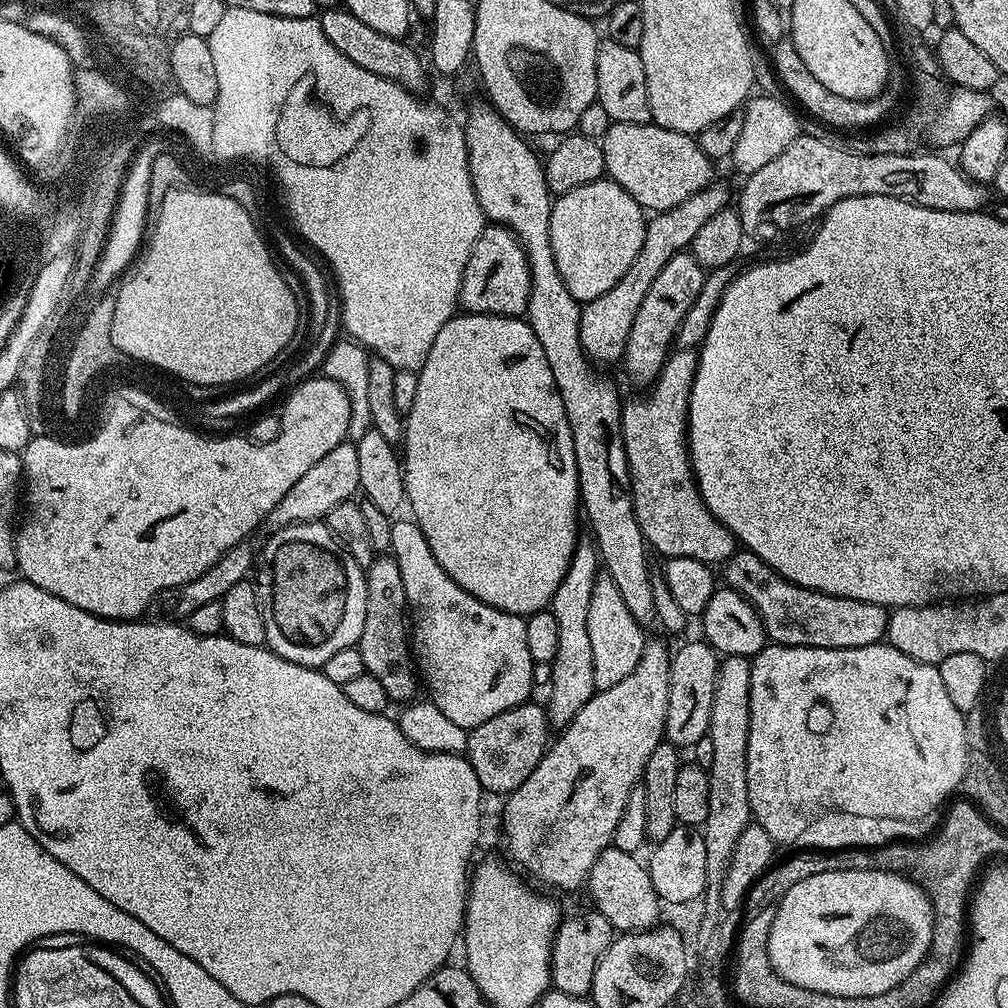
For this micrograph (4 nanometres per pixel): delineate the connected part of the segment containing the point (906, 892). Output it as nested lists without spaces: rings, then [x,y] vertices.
[[[873,868],[827,870],[796,882],[775,905],[768,940],[769,964],[788,983],[818,994],[862,998],[894,990],[932,946],[934,916],[928,895],[907,875]]]

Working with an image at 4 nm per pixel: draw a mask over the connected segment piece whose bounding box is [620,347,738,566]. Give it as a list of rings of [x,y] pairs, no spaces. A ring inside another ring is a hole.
[[[679,348],[671,353],[668,361],[662,366],[662,370],[652,381],[648,392],[645,396],[636,396],[632,401],[625,403],[620,409],[622,414],[622,442],[626,446],[626,462],[630,470],[630,478],[632,479],[632,501],[634,502],[634,514],[638,518],[638,526],[644,535],[644,542],[648,545],[653,553],[661,552],[661,557],[671,558],[681,556],[682,558],[698,558],[698,562],[709,566],[723,565],[725,560],[729,560],[732,553],[737,551],[738,541],[732,532],[718,518],[714,518],[714,514],[710,514],[710,510],[706,506],[706,502],[700,497],[700,489],[696,486],[696,478],[692,474],[692,460],[688,456],[688,407],[690,406],[690,390],[692,383],[696,377],[696,365],[698,356],[691,348]]]

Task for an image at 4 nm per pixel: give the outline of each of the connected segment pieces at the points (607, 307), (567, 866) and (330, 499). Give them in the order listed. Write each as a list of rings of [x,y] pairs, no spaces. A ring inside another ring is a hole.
[[[713,182],[702,190],[696,191],[677,207],[672,207],[670,211],[655,213],[645,223],[642,248],[638,252],[637,258],[634,258],[634,263],[630,265],[630,270],[626,270],[626,274],[622,274],[622,278],[618,278],[618,282],[614,282],[614,286],[610,286],[610,290],[606,290],[606,294],[598,294],[598,298],[587,301],[581,307],[580,345],[593,365],[612,364],[615,360],[617,363],[623,357],[626,350],[626,338],[630,338],[630,326],[634,326],[634,318],[638,315],[638,310],[642,307],[642,301],[646,299],[654,278],[658,278],[658,274],[662,274],[662,266],[666,266],[666,262],[677,253],[685,251],[702,226],[727,207],[728,203],[728,192],[725,186],[719,182]]]
[[[649,639],[642,650],[642,658],[638,658],[638,666],[634,666],[634,670],[630,670],[630,674],[626,674],[626,678],[622,678],[622,682],[618,682],[618,686],[601,688],[597,691],[595,696],[589,698],[582,706],[582,710],[578,710],[578,714],[575,718],[571,720],[570,723],[563,725],[561,732],[564,733],[562,733],[557,740],[555,737],[555,739],[547,745],[547,751],[538,764],[534,766],[533,772],[526,777],[521,785],[506,796],[506,799],[503,801],[505,802],[504,821],[501,822],[500,828],[504,831],[504,848],[508,851],[509,856],[507,856],[507,859],[511,861],[525,877],[533,876],[533,878],[528,878],[535,881],[537,885],[545,884],[545,886],[540,885],[545,889],[561,888],[564,892],[572,892],[575,888],[583,889],[588,879],[588,875],[590,874],[590,870],[594,866],[594,862],[600,857],[602,850],[611,845],[612,835],[618,826],[618,818],[622,818],[630,794],[641,783],[644,771],[646,770],[646,762],[650,762],[650,754],[654,754],[654,750],[665,739],[664,723],[666,722],[668,695],[670,694],[671,665],[672,658],[670,655],[670,648],[667,648],[660,640]]]
[[[345,442],[334,446],[326,458],[322,458],[278,502],[278,506],[268,515],[267,523],[276,528],[284,528],[287,524],[310,524],[323,521],[334,506],[353,499],[360,492],[358,478],[358,450],[355,443]]]

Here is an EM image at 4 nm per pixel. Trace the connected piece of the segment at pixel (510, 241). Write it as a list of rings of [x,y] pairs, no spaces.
[[[489,223],[472,248],[462,274],[459,307],[465,313],[484,312],[487,316],[519,316],[528,311],[532,275],[524,247],[509,228]]]

